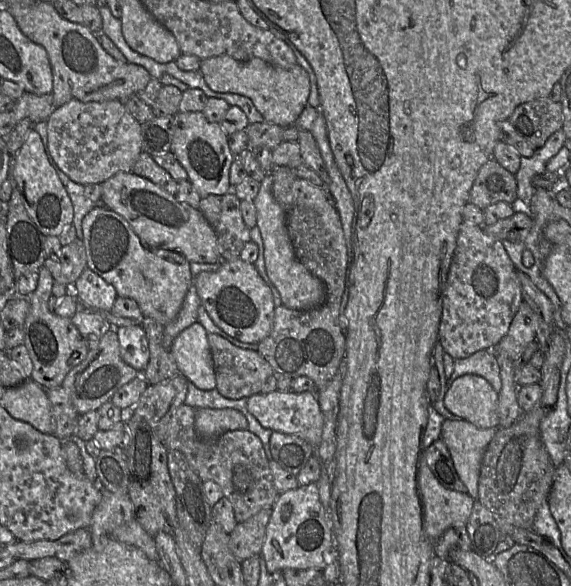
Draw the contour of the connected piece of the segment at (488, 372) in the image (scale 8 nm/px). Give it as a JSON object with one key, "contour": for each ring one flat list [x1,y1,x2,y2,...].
{"contour":[[494,349,480,350,467,358,454,359,453,372,448,380,448,384,466,374,478,375,485,378,497,393,502,388,500,367,496,360]]}

